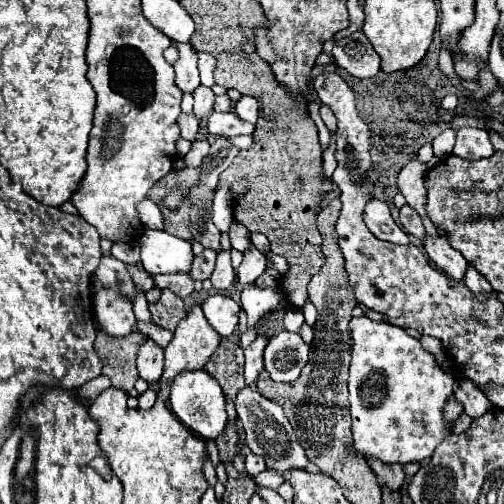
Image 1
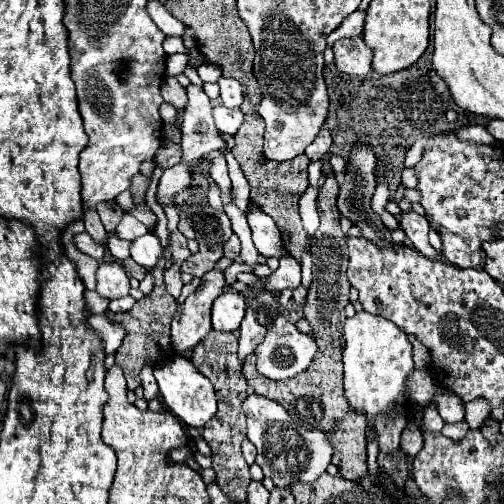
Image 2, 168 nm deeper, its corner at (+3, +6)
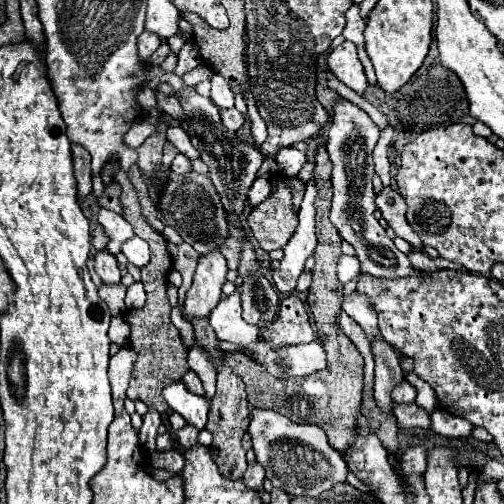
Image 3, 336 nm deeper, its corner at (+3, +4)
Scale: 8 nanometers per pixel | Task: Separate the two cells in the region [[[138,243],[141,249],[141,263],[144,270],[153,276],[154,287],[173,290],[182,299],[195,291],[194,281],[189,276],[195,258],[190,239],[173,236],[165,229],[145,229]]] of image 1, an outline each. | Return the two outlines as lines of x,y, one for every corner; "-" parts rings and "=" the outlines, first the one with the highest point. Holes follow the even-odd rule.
145,229
138,241
141,263
148,274
189,274
195,254
190,239
173,236
165,229
=
189,274
156,275
153,277
153,281
154,287
156,286
160,290
165,290
166,288
173,290
182,299
195,291
194,281

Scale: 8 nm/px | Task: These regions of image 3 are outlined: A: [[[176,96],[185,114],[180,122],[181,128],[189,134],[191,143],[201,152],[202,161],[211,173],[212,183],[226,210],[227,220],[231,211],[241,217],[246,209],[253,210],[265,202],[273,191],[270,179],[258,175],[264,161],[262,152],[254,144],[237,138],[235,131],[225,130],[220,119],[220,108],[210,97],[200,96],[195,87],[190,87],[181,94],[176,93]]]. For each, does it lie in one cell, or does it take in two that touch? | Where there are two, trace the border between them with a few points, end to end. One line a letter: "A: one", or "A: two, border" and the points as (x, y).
A: two, border (257, 174), (245, 194), (248, 208)

